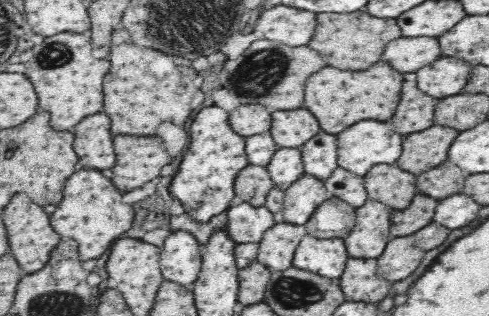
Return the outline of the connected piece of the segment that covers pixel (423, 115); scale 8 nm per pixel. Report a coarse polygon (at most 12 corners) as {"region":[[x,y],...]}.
{"region":[[416,82],[402,84],[390,122],[398,134],[426,130],[436,100]]}

